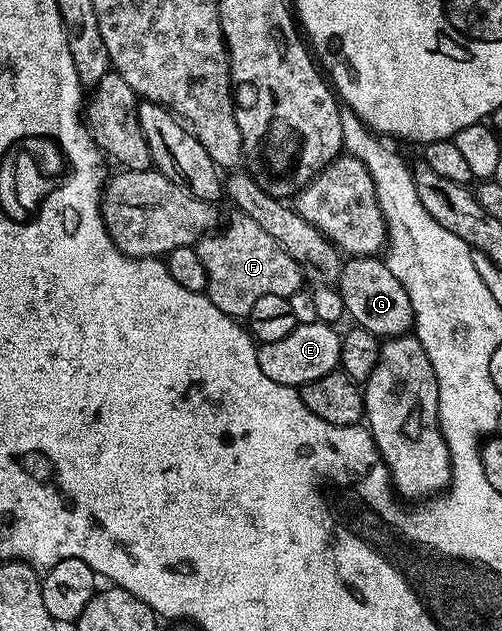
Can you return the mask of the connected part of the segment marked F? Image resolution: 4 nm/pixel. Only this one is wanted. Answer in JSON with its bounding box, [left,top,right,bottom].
[194,214,305,318]

